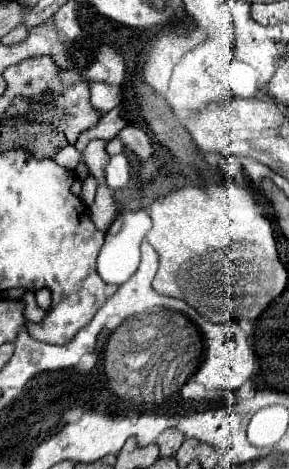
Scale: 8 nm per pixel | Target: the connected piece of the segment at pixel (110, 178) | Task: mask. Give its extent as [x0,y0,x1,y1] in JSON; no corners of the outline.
[106,153,132,189]

